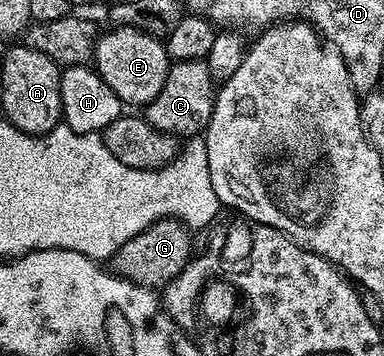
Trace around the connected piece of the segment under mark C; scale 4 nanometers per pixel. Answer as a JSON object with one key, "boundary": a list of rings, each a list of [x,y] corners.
{"boundary":[[[205,59],[171,62],[164,87],[155,99],[144,107],[144,118],[156,129],[179,137],[198,137],[205,132],[212,117],[216,83]]]}

